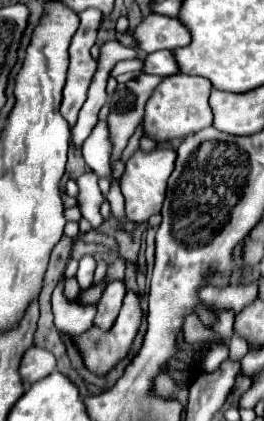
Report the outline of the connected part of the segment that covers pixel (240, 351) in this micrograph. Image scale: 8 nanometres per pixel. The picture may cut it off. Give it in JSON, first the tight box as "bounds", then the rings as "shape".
{"bounds":[228,332,248,361],"shape":[[[233,332],[228,345],[229,358],[234,361],[240,361],[248,352],[248,344],[244,338]]]}

